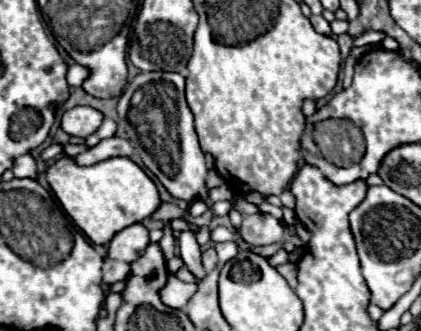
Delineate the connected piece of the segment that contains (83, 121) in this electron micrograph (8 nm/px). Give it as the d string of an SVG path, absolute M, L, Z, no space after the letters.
M75 106L71 110L67 110L61 118L61 128L69 134L69 136L89 136L93 134L101 122L103 122L103 114L91 106Z

